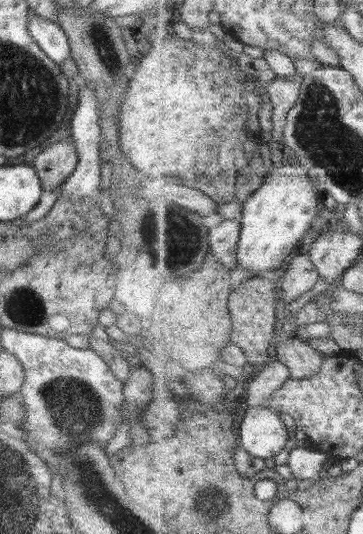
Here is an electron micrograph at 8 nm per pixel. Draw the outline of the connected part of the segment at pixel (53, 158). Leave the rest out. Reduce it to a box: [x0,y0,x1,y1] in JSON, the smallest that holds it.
[32,140,77,191]

